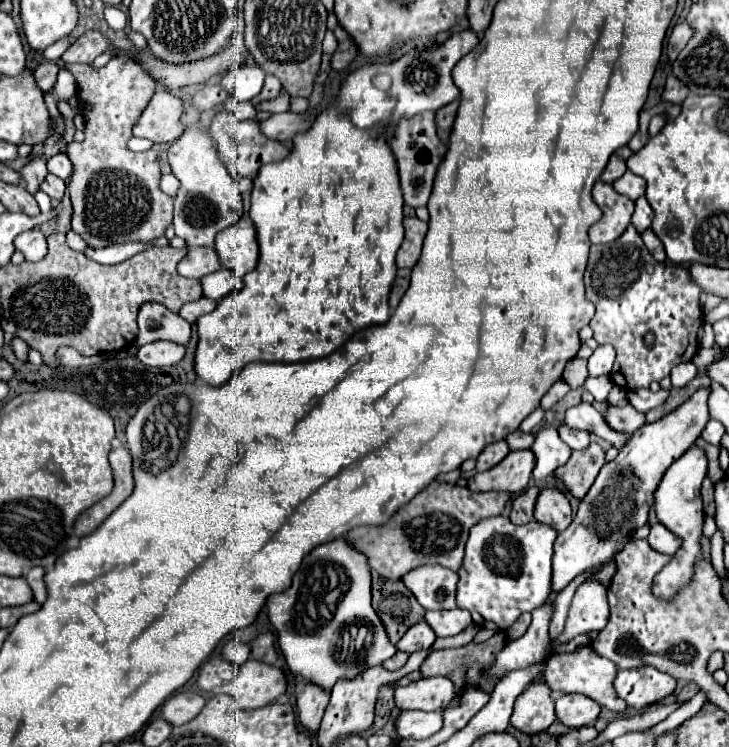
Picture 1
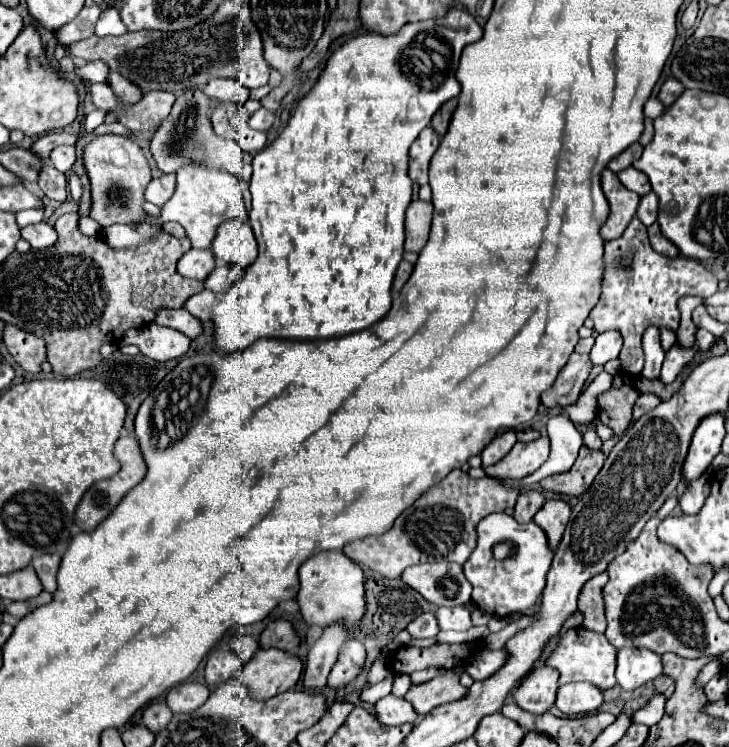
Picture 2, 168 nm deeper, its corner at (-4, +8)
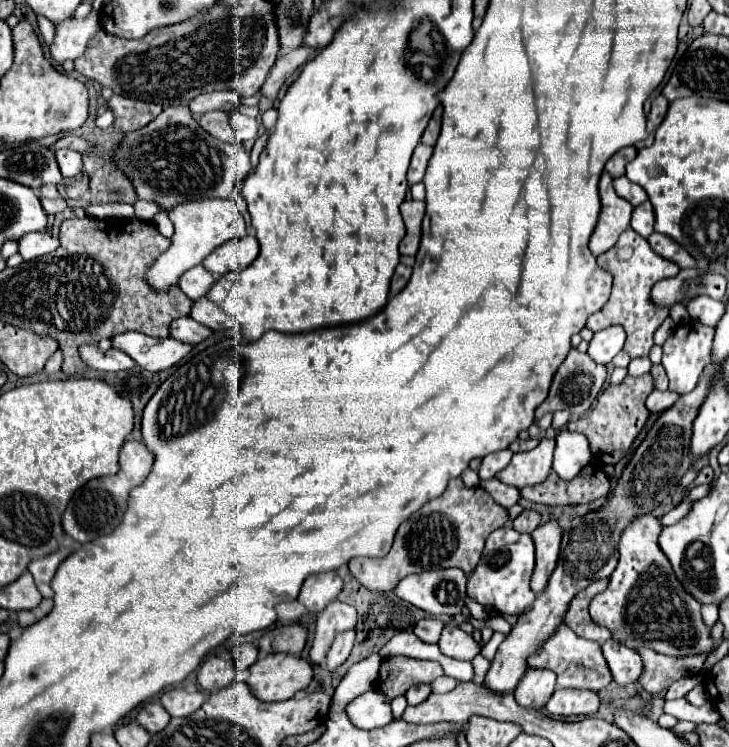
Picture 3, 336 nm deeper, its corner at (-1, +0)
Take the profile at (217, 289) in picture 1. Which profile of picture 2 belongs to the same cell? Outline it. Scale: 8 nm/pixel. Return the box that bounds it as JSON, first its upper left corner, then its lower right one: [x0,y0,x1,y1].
[206,264,244,292]

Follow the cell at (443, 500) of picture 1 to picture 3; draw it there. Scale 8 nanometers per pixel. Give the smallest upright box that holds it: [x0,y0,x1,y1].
[349,478,507,592]

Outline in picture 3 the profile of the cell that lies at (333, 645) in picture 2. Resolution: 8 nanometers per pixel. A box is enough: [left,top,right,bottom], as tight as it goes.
[311,600,357,666]

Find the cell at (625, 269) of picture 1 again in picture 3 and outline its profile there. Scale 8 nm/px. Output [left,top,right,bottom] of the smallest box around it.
[587,228,679,358]

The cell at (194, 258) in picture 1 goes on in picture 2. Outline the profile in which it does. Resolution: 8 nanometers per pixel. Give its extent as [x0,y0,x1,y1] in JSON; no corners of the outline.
[178,248,214,280]

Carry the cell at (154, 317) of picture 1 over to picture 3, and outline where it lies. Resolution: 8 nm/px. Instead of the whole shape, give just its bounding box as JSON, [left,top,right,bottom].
[171,318,211,344]

